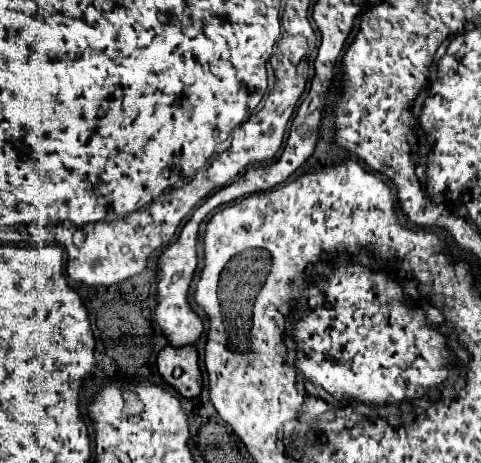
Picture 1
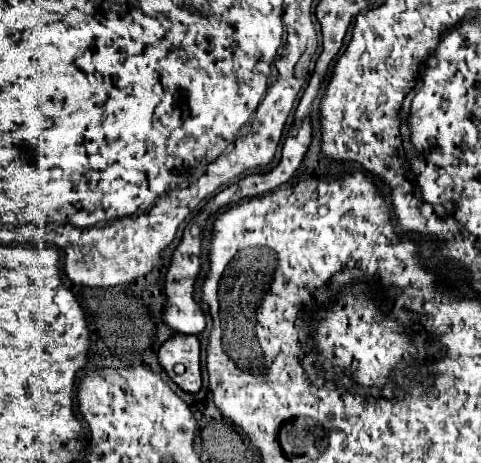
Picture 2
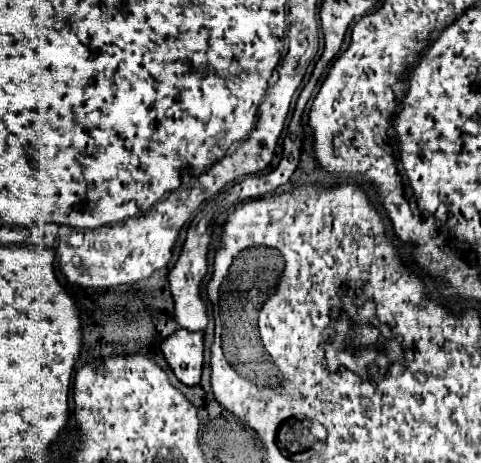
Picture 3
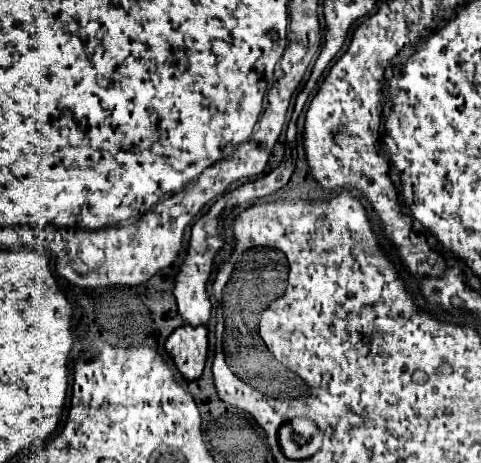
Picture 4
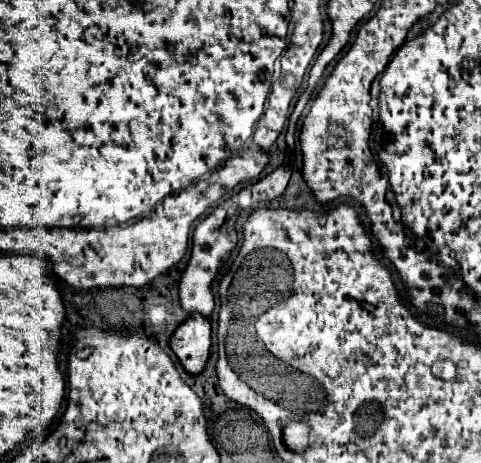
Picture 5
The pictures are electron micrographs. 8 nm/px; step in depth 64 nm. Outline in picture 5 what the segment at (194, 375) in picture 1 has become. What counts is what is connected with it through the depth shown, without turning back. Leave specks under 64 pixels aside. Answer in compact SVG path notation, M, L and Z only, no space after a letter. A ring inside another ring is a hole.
M190 316L170 338L170 348L188 374L200 374L204 370L212 346L210 334L212 330L208 320Z

